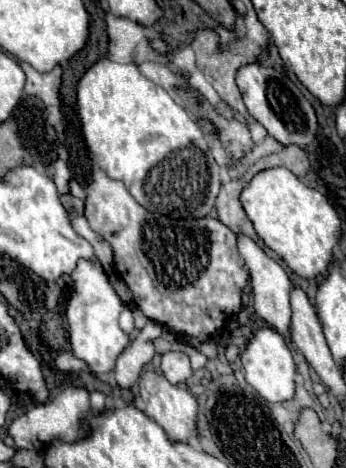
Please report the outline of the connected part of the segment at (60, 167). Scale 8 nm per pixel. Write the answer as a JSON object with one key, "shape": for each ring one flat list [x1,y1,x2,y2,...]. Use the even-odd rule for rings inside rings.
{"shape":[[57,158,54,163,54,183,58,187,58,193,60,195,68,195,70,193,70,187,68,187,68,181,70,181,72,174,68,163]]}

